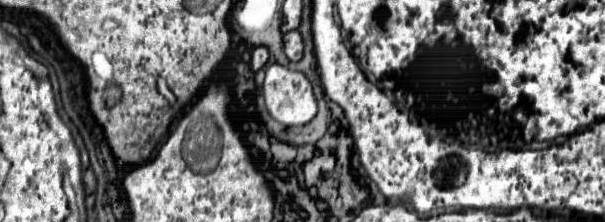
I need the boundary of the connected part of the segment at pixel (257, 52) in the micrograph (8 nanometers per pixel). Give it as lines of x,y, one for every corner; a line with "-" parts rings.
257,46
257,48
253,50
253,54
251,54
251,70
253,70
253,72
257,72
259,68
263,68
263,66
265,66
265,62
267,62
267,58
269,58
267,48

